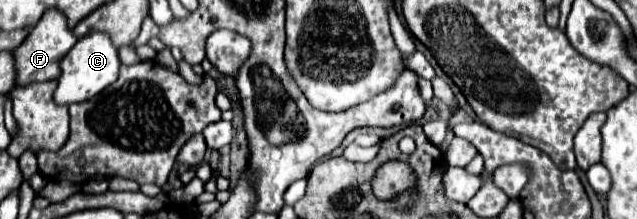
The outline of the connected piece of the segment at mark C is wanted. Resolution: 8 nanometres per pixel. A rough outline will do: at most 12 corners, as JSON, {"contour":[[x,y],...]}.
{"contour":[[90,33],[62,59],[56,105],[84,103],[118,79],[118,49]]}

